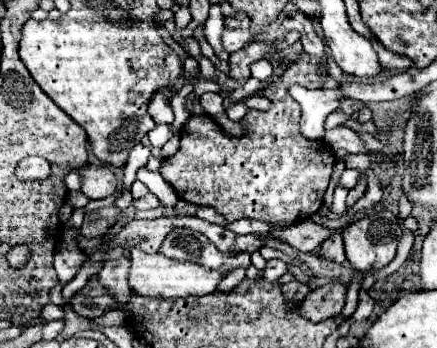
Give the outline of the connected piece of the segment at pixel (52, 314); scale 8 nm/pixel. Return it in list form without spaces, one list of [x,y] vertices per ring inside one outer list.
[[[49,302],[42,308],[42,317],[47,321],[62,319],[64,311],[62,311],[62,307]]]

